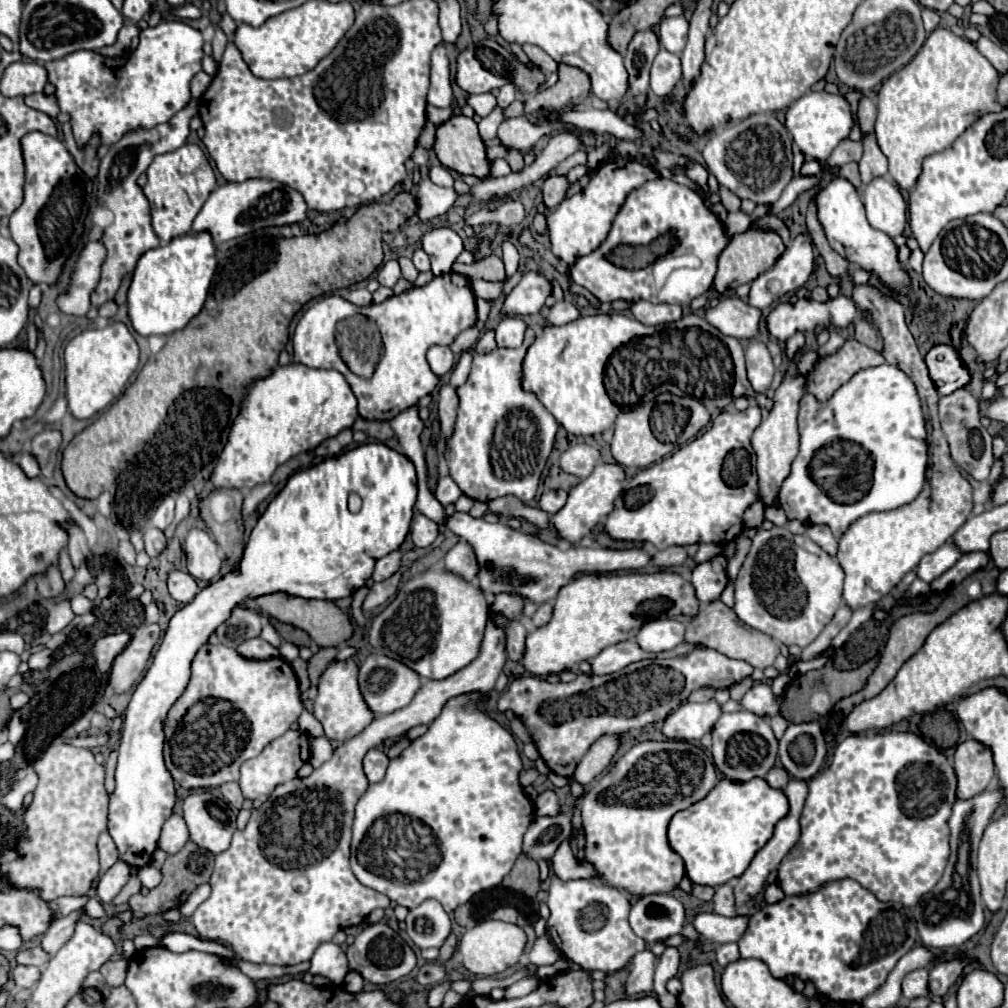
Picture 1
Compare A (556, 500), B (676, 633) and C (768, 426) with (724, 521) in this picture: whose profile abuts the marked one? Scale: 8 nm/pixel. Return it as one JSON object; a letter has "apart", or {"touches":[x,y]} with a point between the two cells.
{"A":"apart","B":"apart","C":{"touches":[754,430]}}

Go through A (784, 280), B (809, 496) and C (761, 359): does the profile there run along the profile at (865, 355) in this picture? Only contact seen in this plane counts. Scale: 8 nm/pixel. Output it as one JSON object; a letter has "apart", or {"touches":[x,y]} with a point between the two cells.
{"A":"apart","B":{"touches":[842,384]},"C":"apart"}

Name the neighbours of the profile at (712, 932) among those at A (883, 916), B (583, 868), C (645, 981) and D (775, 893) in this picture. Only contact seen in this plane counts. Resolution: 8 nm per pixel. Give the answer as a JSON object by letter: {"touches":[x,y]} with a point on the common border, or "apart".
{"A":{"touches":[746,928]},"B":"apart","C":"apart","D":"apart"}

